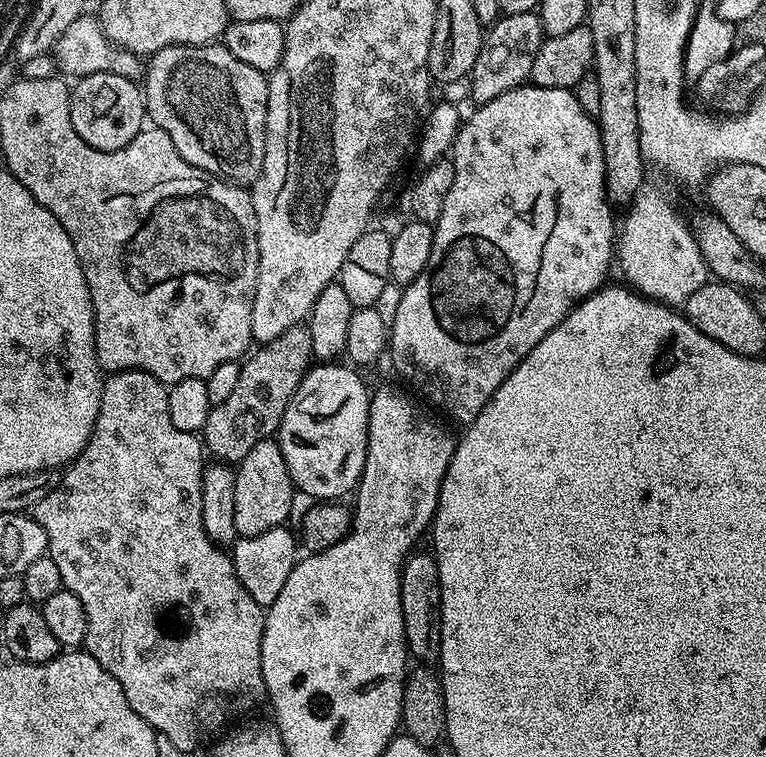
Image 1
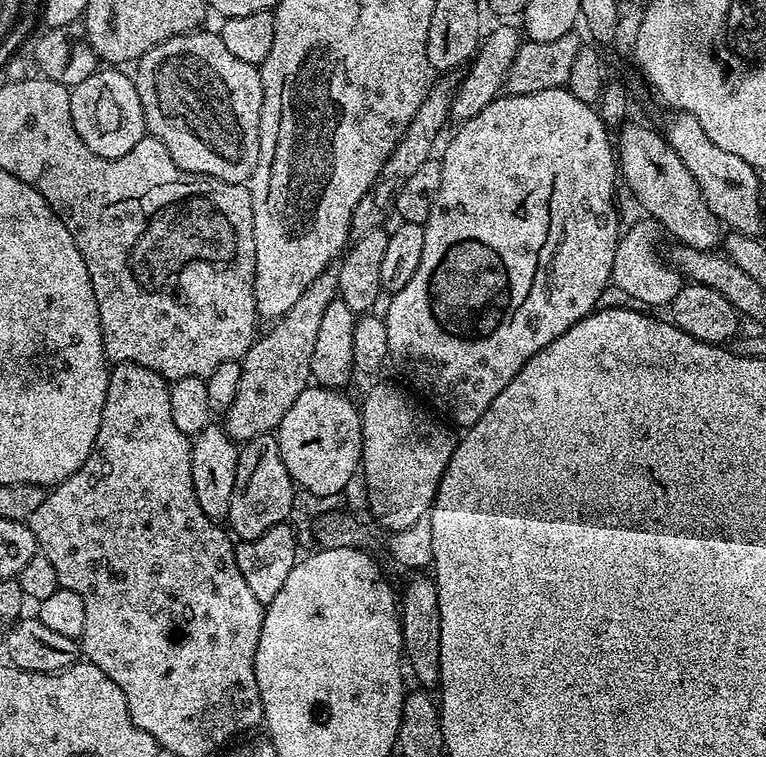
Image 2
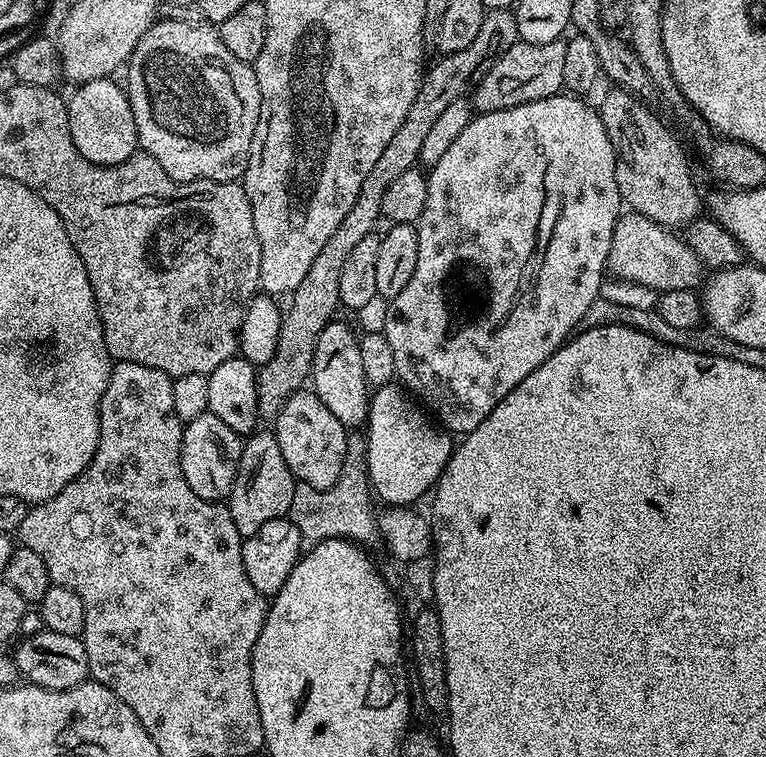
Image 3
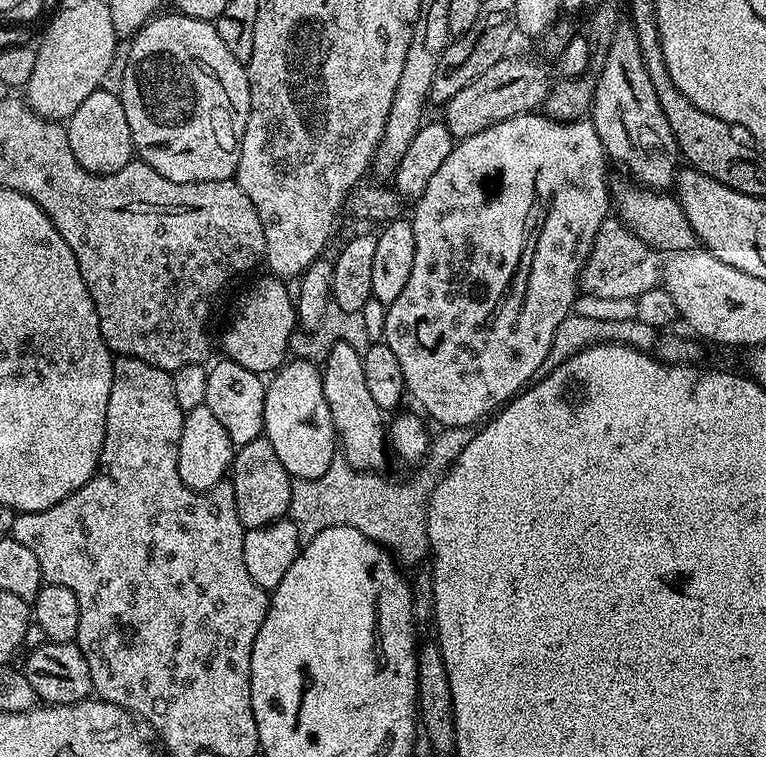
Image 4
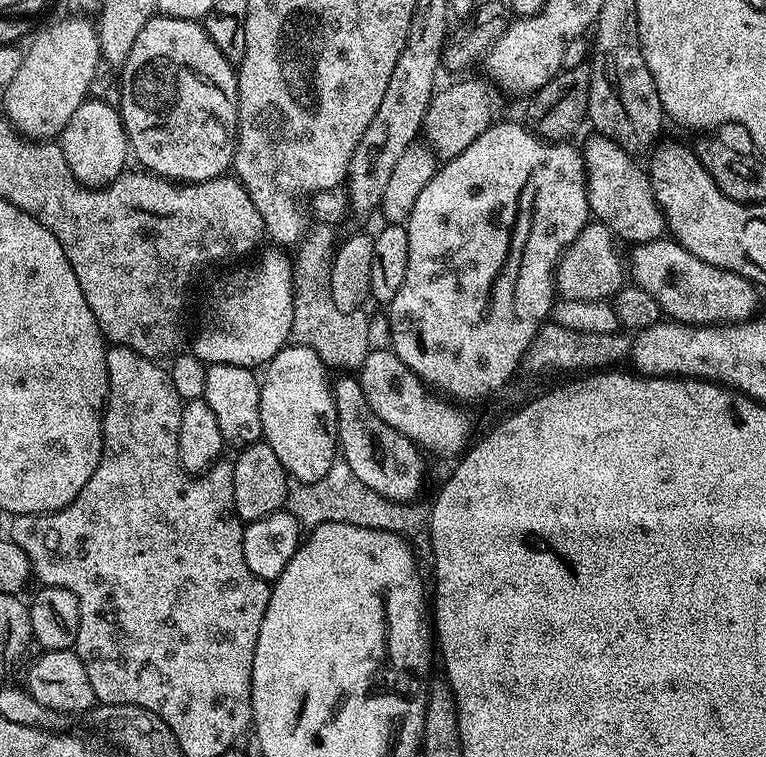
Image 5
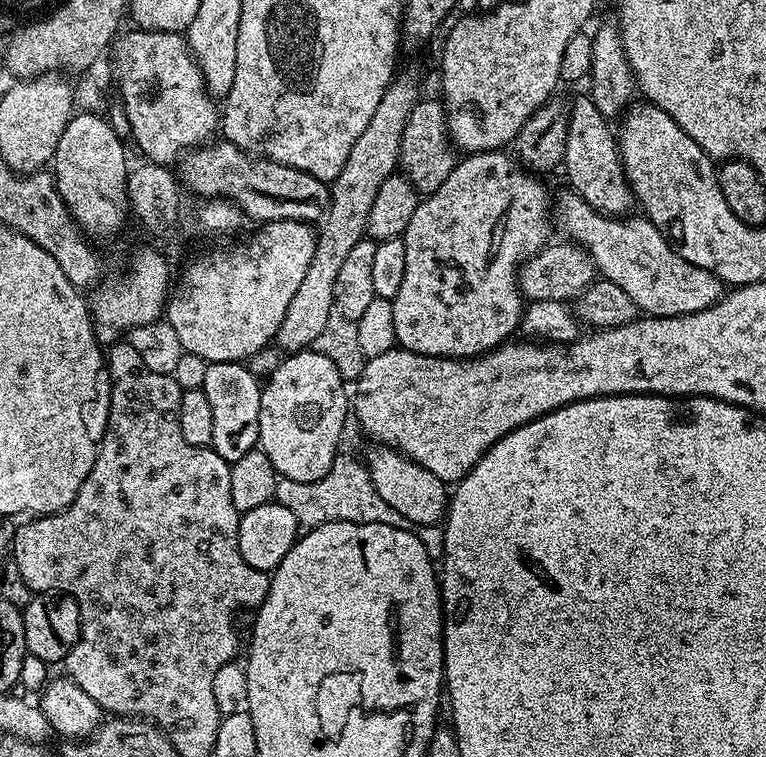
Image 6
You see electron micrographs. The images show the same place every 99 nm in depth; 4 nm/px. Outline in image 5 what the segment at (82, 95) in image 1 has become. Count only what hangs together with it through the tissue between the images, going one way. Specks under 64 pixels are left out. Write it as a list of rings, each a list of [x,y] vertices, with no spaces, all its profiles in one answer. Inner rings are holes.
[[[89,98],[78,110],[74,110],[74,118],[66,122],[60,131],[58,143],[66,158],[66,166],[74,174],[79,184],[89,190],[106,188],[113,184],[125,171],[124,163],[130,160],[130,145],[124,129],[124,120],[115,107],[112,108],[104,100]]]

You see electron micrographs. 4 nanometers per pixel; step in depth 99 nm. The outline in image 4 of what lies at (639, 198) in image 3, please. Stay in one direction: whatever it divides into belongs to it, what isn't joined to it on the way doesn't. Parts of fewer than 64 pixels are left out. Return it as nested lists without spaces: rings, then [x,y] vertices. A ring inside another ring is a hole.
[[[620,22],[617,26],[605,66],[596,77],[590,119],[594,130],[598,130],[609,161],[616,163],[617,160],[635,183],[653,190],[673,187],[682,160],[680,148],[670,130],[670,122],[666,122],[666,114],[662,114],[654,82],[650,82],[631,23]]]

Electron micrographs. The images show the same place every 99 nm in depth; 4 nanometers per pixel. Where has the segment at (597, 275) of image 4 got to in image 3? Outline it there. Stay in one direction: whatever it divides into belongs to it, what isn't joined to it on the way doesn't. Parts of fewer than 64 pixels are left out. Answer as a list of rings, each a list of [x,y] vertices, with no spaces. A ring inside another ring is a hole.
[[[631,210],[625,211],[614,226],[614,236],[610,238],[607,271],[615,279],[646,286],[657,294],[670,290],[699,289],[706,276],[704,261],[698,258],[698,254],[687,244],[686,240],[677,235],[675,231],[663,228],[658,222]]]

